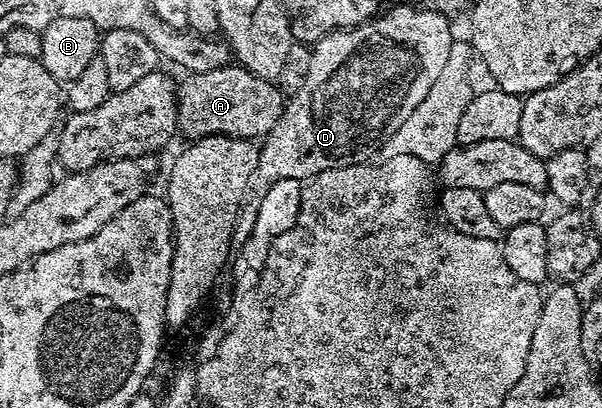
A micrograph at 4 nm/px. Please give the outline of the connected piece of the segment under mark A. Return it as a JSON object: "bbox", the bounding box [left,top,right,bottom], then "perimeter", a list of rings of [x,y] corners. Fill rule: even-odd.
{"bbox":[176,64,284,140],"perimeter":[[[227,64],[212,72],[187,73],[185,77],[176,90],[178,130],[183,139],[223,134],[229,138],[261,140],[276,128],[282,115],[284,95],[271,79],[256,76],[237,64]]]}

